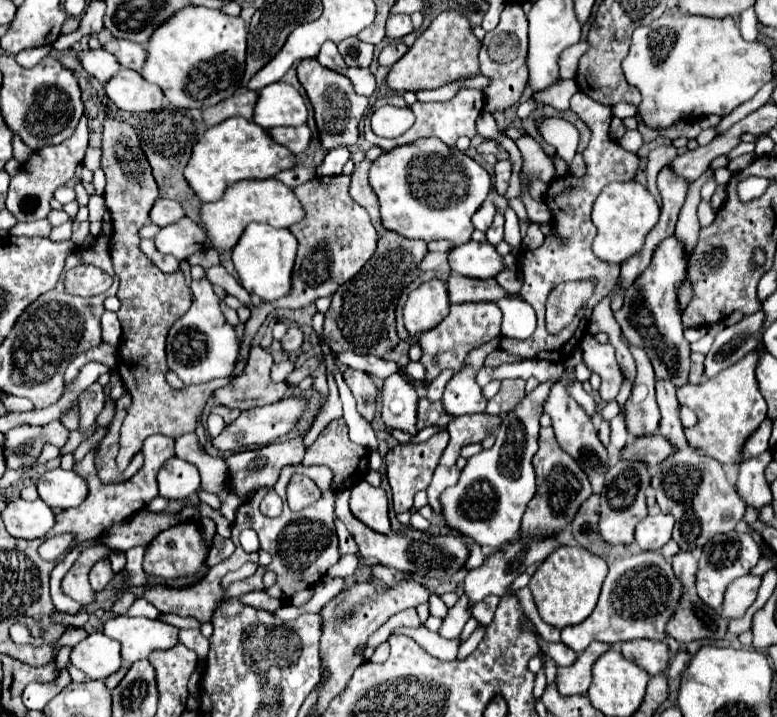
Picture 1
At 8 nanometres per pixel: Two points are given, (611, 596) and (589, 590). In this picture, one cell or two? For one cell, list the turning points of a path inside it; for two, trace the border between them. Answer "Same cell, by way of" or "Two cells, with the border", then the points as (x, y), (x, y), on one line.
Two cells, with the border (561, 630), (564, 627), (582, 623), (592, 614), (592, 611), (596, 608), (603, 582), (608, 574), (610, 561)

